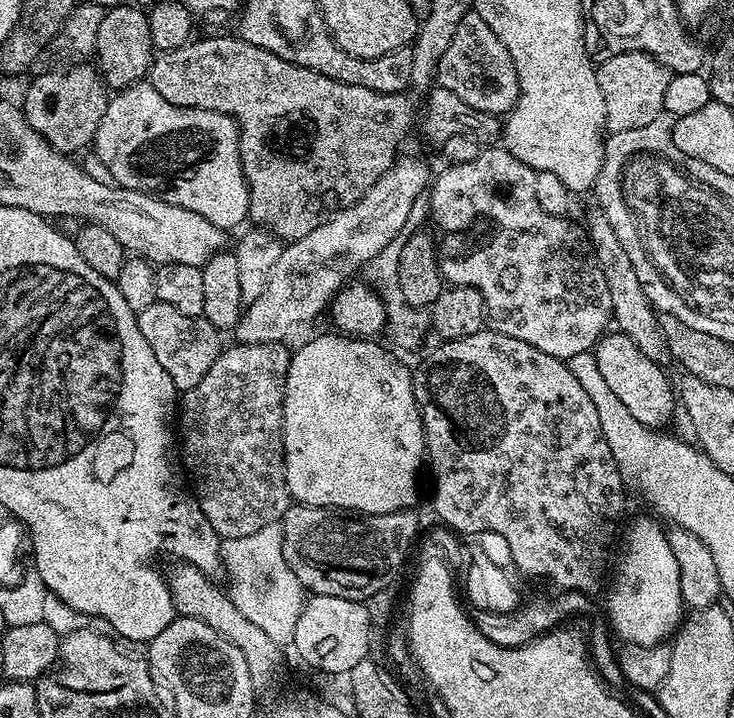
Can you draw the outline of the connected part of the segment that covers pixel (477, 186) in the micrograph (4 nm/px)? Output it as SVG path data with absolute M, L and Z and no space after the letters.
M484 146L481 147L478 158L472 162L462 162L461 164L448 164L445 172L435 177L430 184L430 195L427 197L428 204L432 207L432 220L436 223L435 235L438 237L438 247L436 250L436 261L440 267L440 275L452 286L466 286L478 290L482 294L486 305L486 320L490 325L491 331L501 332L510 338L518 338L538 350L542 354L550 354L554 358L562 361L568 361L574 358L574 354L583 352L592 352L596 343L600 341L601 336L605 335L610 321L613 319L610 291L606 286L605 275L598 264L598 258L592 251L592 244L588 233L583 227L575 224L575 219L567 216L551 216L538 206L538 198L534 195L534 178L536 173L526 162L514 158L508 149L503 146Z

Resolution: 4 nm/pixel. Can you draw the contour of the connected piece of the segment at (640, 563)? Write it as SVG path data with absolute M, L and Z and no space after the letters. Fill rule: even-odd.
M640 516L629 526L624 536L624 557L617 568L615 565L607 589L606 620L611 631L617 637L620 635L625 645L638 648L663 645L679 629L686 612L682 590L678 586L678 562L674 559L674 550L670 550L668 532L660 529L661 521L656 520Z

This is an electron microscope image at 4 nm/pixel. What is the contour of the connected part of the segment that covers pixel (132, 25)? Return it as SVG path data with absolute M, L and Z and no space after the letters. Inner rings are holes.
M132 2L107 9L102 18L102 26L98 26L94 64L109 89L119 90L141 83L147 77L153 59L154 49L147 11L143 7L135 8Z

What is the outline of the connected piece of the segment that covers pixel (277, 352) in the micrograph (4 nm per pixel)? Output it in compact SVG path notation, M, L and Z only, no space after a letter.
M279 340L258 342L257 344L236 342L233 345L233 348L228 348L225 352L223 349L217 355L214 366L210 366L210 370L206 370L202 382L198 382L198 386L187 389L178 400L178 452L182 457L187 479L194 489L196 501L200 503L202 514L206 514L210 526L214 526L216 533L224 540L246 538L246 534L254 534L257 530L262 530L262 526L281 523L284 515L288 513L294 503L292 495L288 492L286 470L284 469L284 391L286 390L286 374L292 361L292 352L290 348L287 348L289 346L287 343Z

